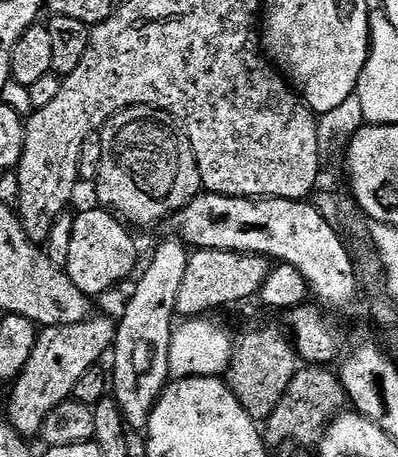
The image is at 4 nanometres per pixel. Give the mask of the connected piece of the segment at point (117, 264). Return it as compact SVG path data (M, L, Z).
M103 207L88 209L72 217L70 255L66 272L69 279L90 299L97 299L103 293L120 285L136 269L136 241L131 237L129 226Z

